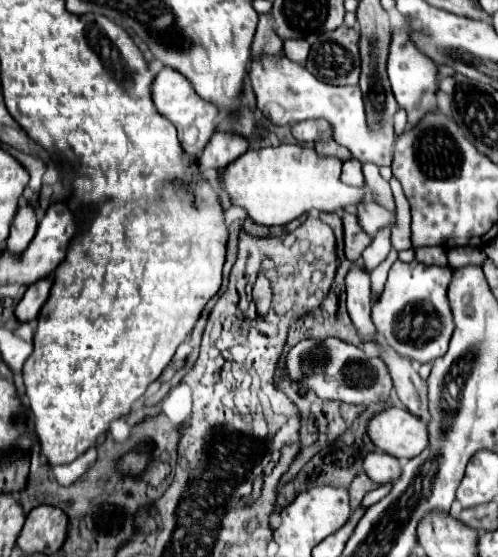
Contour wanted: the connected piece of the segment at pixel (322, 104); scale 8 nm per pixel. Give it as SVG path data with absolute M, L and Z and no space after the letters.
M282 53L258 55L250 65L248 79L256 95L256 109L266 119L270 119L272 125L294 125L304 119L326 119L332 127L334 141L350 149L352 157L356 157L362 163L372 161L376 165L390 165L394 137L382 137L380 131L368 127L364 101L358 87L334 87L322 83L316 77L312 77L308 69L290 61Z

